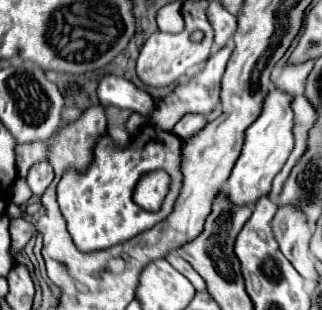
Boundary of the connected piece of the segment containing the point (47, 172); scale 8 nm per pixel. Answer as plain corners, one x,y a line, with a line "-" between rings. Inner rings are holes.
47,160
33,164
27,172
27,184
33,190
33,194
37,194
37,196
41,196
45,192
45,188
51,184
51,180
53,180
53,168
49,166

